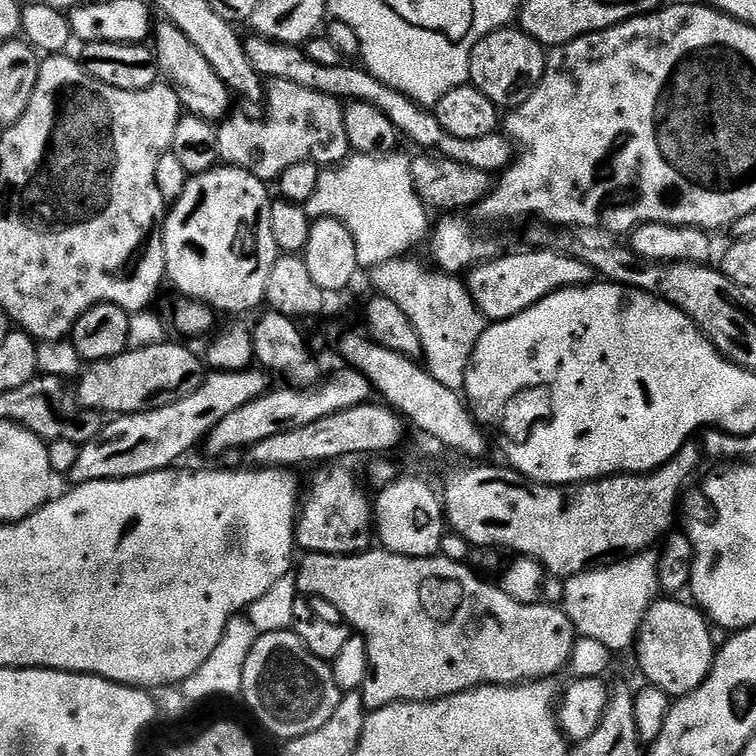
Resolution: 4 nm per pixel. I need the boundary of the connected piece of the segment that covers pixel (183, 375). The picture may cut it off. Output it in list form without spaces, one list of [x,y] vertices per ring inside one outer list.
[[[152,342],[147,346],[133,347],[112,360],[93,363],[89,367],[92,369],[89,372],[87,369],[79,377],[80,385],[77,383],[74,391],[80,399],[80,405],[93,408],[101,414],[116,412],[112,414],[122,417],[134,412],[149,412],[174,402],[182,402],[204,385],[206,364],[201,357],[200,360],[190,349],[180,344]]]

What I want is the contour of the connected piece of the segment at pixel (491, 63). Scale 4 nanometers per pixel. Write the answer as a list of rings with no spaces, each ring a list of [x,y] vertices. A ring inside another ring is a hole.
[[[516,26],[499,28],[480,39],[478,46],[474,46],[470,62],[470,84],[486,94],[486,98],[490,98],[497,109],[511,110],[522,106],[532,97],[534,90],[538,90],[544,81],[547,65],[546,49],[533,36],[526,35]]]

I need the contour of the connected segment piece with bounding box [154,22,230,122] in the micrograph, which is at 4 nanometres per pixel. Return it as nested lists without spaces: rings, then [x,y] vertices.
[[[167,22],[157,23],[154,28],[154,51],[156,63],[160,66],[160,71],[170,81],[171,87],[176,89],[183,111],[193,117],[200,117],[211,122],[220,122],[229,115],[228,96],[229,88],[222,82],[214,70],[214,66],[206,60],[202,50],[194,44],[182,32],[178,26]]]

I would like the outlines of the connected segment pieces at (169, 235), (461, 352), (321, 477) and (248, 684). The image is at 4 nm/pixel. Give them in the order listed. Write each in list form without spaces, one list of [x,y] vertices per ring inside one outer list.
[[[217,166],[206,173],[198,173],[189,179],[188,185],[184,187],[182,194],[170,208],[170,211],[164,217],[164,249],[166,250],[166,262],[168,263],[167,279],[172,280],[174,287],[180,291],[183,297],[200,300],[203,304],[209,304],[211,308],[216,309],[217,313],[224,312],[248,312],[251,308],[256,308],[259,304],[263,305],[266,300],[268,283],[278,259],[278,249],[274,230],[272,229],[272,206],[274,196],[268,193],[269,185],[260,180],[254,174],[250,174],[241,168],[231,166]]]
[[[412,259],[391,260],[371,269],[372,284],[379,295],[398,302],[406,318],[414,322],[414,330],[418,330],[418,338],[422,338],[422,360],[428,373],[438,378],[442,386],[450,386],[450,390],[460,392],[468,376],[476,343],[482,338],[486,327],[484,315],[472,300],[463,279],[432,266],[427,268],[422,261]]]
[[[340,466],[321,467],[312,485],[309,488],[307,485],[296,526],[296,543],[305,553],[356,556],[373,547],[373,497],[368,497],[367,490],[360,485],[359,478],[350,469],[336,467]]]
[[[296,631],[257,635],[254,650],[246,658],[242,700],[270,735],[281,736],[281,741],[287,742],[318,730],[318,726],[326,726],[334,710],[338,710],[341,695],[331,663],[312,653]]]

